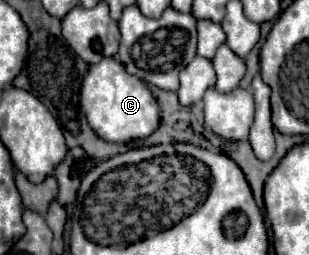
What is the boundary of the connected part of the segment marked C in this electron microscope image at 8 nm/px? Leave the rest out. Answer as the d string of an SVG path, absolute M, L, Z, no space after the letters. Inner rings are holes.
M108 56L108 60L100 60L100 64L90 64L80 88L80 106L92 130L108 142L146 138L158 128L160 120L158 102L146 84L140 78L128 74L124 64L112 56Z

